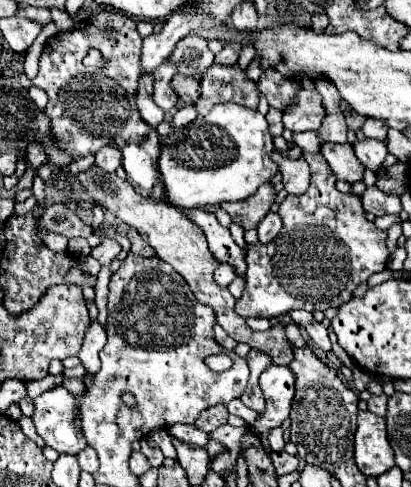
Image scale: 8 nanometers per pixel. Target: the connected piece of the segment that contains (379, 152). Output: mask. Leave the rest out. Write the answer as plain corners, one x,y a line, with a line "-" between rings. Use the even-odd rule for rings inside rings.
364,138
364,140
356,140
352,144
354,152
356,152
356,158
366,166
370,168
372,172
380,172
380,164
384,162
388,150
386,150
386,144
376,140
376,138

